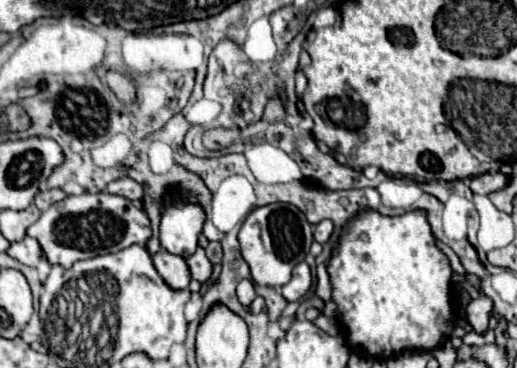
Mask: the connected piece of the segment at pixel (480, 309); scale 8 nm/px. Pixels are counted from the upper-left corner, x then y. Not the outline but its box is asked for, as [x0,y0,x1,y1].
[466,295,492,333]

